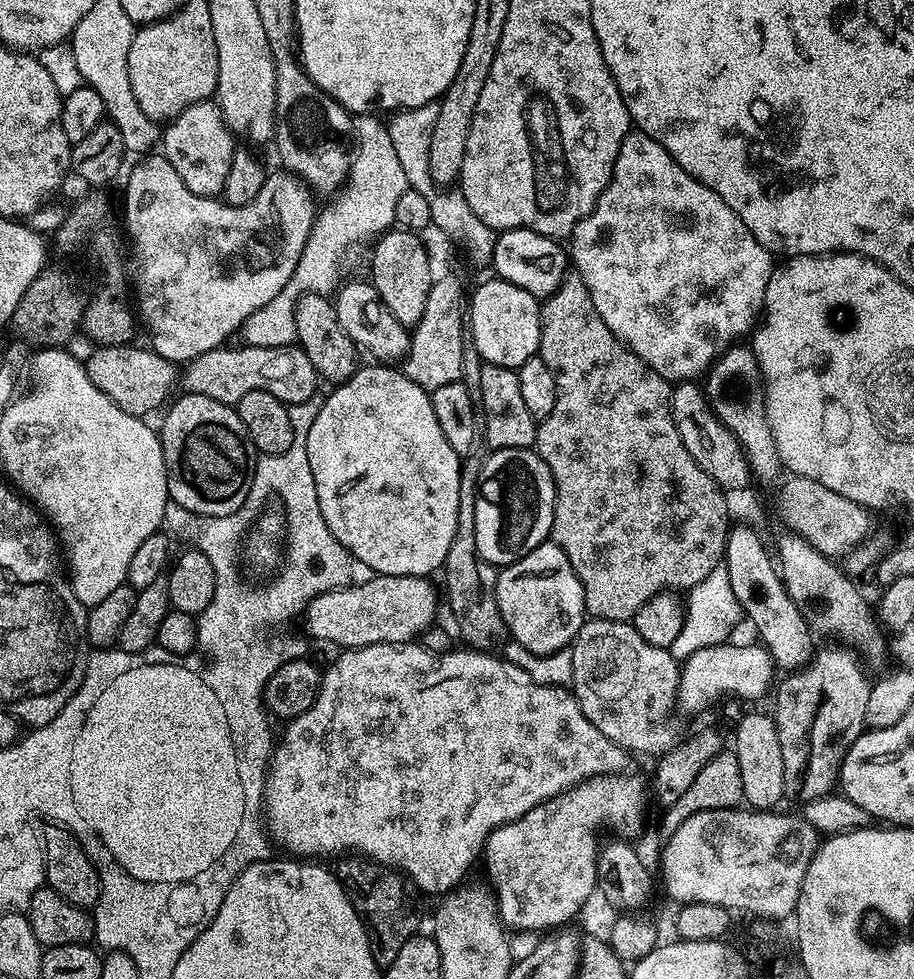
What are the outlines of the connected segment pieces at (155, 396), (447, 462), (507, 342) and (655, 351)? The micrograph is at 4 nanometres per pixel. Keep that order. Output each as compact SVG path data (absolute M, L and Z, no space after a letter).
M100 346L92 352L86 359L86 369L90 382L94 382L94 386L98 386L98 390L102 390L102 394L106 394L106 398L110 398L110 402L114 402L122 410L126 410L126 414L131 416L147 417L147 412L152 412L167 396L168 391L172 388L172 383L177 383L178 368L173 361L162 358L158 353L152 351L151 347L132 348L133 346Z
M380 362L369 363L357 368L356 373L344 384L337 384L331 389L328 397L323 397L318 418L314 418L314 426L310 426L310 434L304 440L306 458L310 458L310 474L314 474L314 482L318 490L318 506L322 510L322 518L326 518L326 526L330 526L330 534L362 562L369 573L382 576L422 576L431 577L432 571L443 569L444 559L450 550L450 542L454 542L454 530L458 526L458 486L460 478L461 457L446 442L446 434L442 434L442 426L438 426L438 418L434 418L434 406L431 395L419 388L403 371L396 366L385 366Z
M491 278L485 284L476 288L476 293L470 296L470 325L473 328L474 345L484 364L520 368L522 362L537 355L540 351L540 305L541 301L531 296L526 290L514 286L499 278Z
M632 130L624 137L611 182L602 190L592 213L576 223L570 243L575 275L586 282L602 322L635 356L669 382L692 382L703 377L739 336L747 337L757 327L764 311L773 253L760 245L746 230L742 218L714 190L686 174L645 132Z

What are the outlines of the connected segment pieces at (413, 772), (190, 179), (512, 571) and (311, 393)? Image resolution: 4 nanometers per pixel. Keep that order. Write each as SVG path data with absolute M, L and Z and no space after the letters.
M416 642L407 644L367 644L361 648L341 651L340 657L320 677L320 689L316 701L298 718L287 721L284 737L275 741L268 762L267 780L264 781L263 819L266 832L296 858L324 858L341 854L359 854L361 857L385 864L403 874L421 893L445 894L457 887L472 868L475 860L481 859L488 835L503 824L522 818L534 806L543 804L566 788L573 788L590 776L620 774L630 759L629 753L620 748L606 734L602 734L582 714L580 703L567 687L539 684L518 666L514 666L496 654L475 650L453 650L450 652L428 652Z
M215 102L192 104L182 114L170 121L170 126L162 132L162 154L178 170L178 174L191 192L216 194L226 182L230 147L230 129L220 114L220 105Z
M551 542L539 544L518 562L499 569L496 601L509 637L536 656L567 649L586 619L582 582L578 582L566 554Z
M228 347L215 348L187 361L185 368L188 369L185 372L183 369L182 372L185 393L202 394L206 398L214 398L218 402L233 406L242 398L242 394L250 394L250 390L266 390L286 405L304 402L317 395L318 377L314 366L310 366L310 358L306 358L303 348Z

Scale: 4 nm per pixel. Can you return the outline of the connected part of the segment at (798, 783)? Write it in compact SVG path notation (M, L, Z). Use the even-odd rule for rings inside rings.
M835 647L821 652L819 649L811 663L785 675L788 677L780 689L779 684L775 689L774 719L778 746L782 746L782 766L786 769L784 794L789 801L800 800L801 805L829 795L837 787L840 767L850 746L866 731L866 702L872 684L856 665L857 657ZM816 720L824 720L824 725L819 728Z

